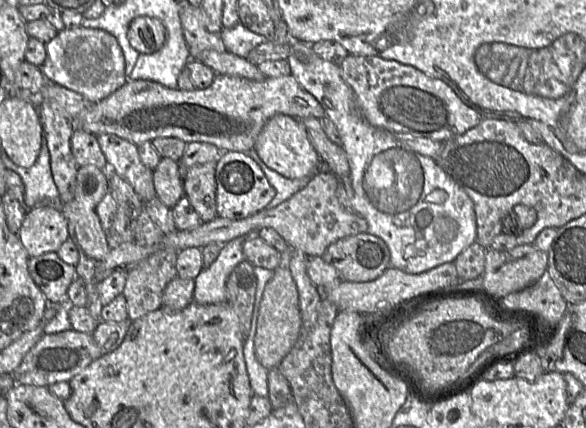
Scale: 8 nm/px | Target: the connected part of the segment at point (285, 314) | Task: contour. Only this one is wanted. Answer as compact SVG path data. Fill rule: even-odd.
M283 263L274 270L274 276L267 282L260 302L254 337L258 361L268 370L278 367L295 345L301 326L298 290L289 268Z

